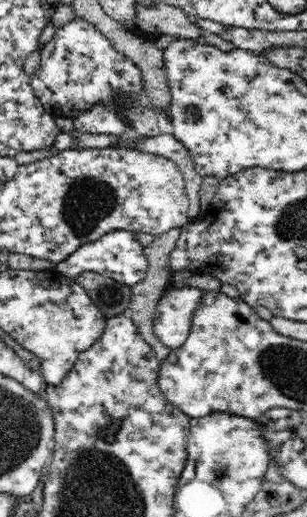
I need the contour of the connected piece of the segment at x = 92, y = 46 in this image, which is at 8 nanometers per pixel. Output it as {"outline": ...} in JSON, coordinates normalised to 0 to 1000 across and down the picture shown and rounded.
{"outline":[[[251,37],[179,58],[160,81],[130,99],[130,130],[101,143],[101,164],[124,193],[163,224],[248,228],[270,211],[306,195],[332,191],[349,199],[378,176],[430,188],[430,201],[410,209],[404,226],[459,265],[521,259],[515,230],[502,213],[453,203],[463,178],[463,145],[443,122],[378,99],[368,85],[300,46]]]}

